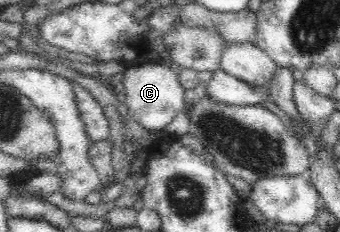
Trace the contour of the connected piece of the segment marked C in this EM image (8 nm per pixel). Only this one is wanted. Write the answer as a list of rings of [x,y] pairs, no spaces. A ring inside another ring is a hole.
[[[144,63],[126,67],[122,83],[126,104],[129,107],[129,117],[149,132],[163,130],[185,107],[184,93],[186,91],[179,83],[178,74],[161,64]]]

